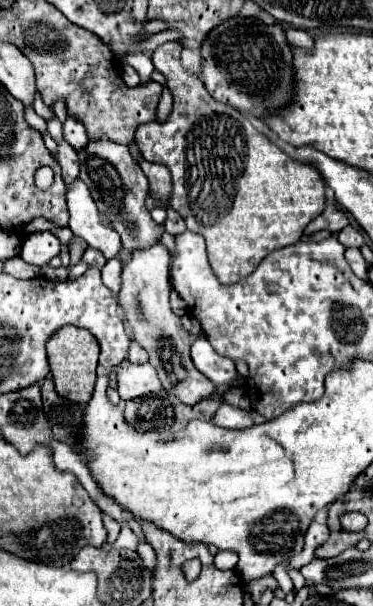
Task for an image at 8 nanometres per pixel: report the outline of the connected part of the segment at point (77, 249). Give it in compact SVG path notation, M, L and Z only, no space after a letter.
M73 237L71 239L71 243L69 243L69 251L71 251L71 265L69 267L73 267L73 265L77 265L79 263L79 259L81 259L81 255L85 253L85 249L87 249L89 245L81 239L81 237Z

